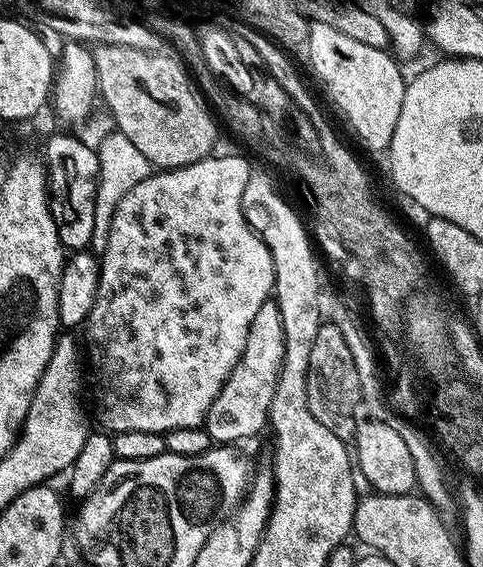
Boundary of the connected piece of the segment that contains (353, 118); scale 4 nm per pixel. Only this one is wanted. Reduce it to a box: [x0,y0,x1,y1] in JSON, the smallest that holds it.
[305,20,406,152]

